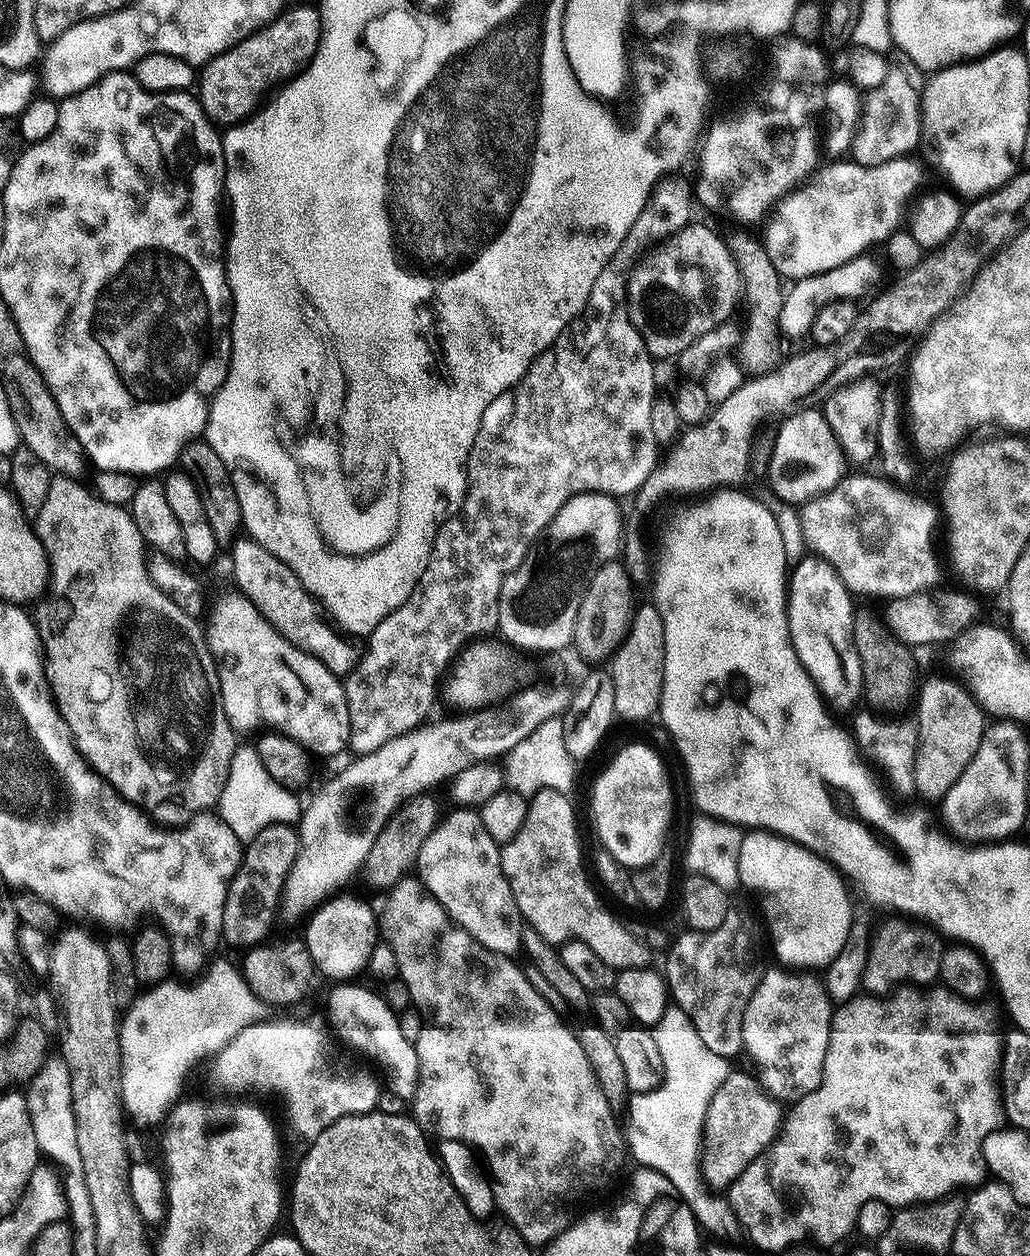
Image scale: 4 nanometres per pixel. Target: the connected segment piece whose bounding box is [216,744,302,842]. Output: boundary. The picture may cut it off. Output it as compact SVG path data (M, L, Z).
M237 745L230 762L230 774L217 804L217 813L242 842L252 840L270 825L295 825L302 815L302 804L291 789L274 782L258 758L255 745Z

